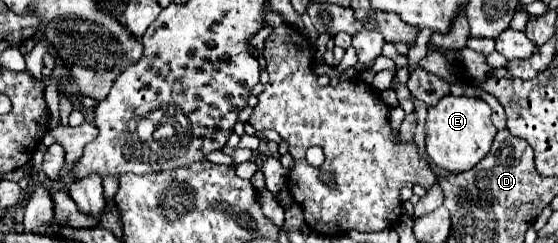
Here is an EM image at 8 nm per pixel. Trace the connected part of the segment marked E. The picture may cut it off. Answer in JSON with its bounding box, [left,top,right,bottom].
[426,97,496,173]

